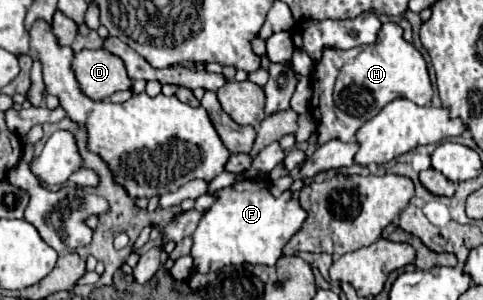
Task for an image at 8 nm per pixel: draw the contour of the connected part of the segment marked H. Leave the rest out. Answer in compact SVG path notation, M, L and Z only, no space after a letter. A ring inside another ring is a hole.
M394 22L382 24L376 42L370 46L356 47L348 52L330 50L330 48L324 50L322 60L314 66L310 82L314 88L310 100L310 114L316 121L318 144L326 144L330 140L350 142L356 130L364 122L374 118L394 98L406 98L418 106L428 106L432 100L432 84L428 78L426 60L412 44L404 42L402 28ZM332 88L334 88L336 114L332 106Z

